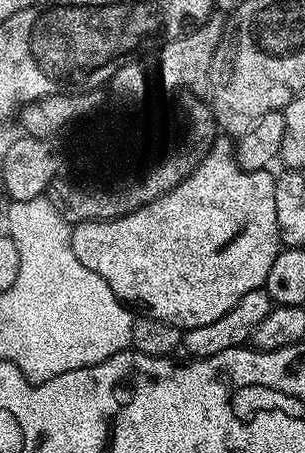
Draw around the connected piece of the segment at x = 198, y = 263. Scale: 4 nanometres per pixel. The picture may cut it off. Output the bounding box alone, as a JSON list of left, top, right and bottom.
[71,154,281,330]

